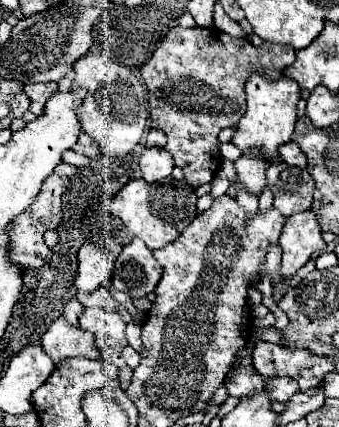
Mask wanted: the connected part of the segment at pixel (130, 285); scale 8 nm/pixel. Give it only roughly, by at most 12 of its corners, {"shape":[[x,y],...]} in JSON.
{"shape":[[140,238],[122,248],[110,280],[130,296],[156,288],[162,266]]}

